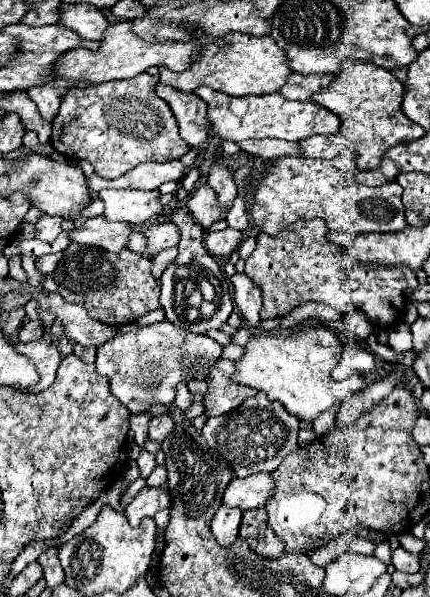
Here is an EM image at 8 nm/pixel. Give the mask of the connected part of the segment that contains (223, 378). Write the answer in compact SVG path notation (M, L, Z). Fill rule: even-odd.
M219 359L217 365L209 371L207 377L207 393L203 399L207 417L225 415L231 409L237 409L247 397L253 397L257 391L245 385L239 385L231 379L231 373L235 371L235 361Z

